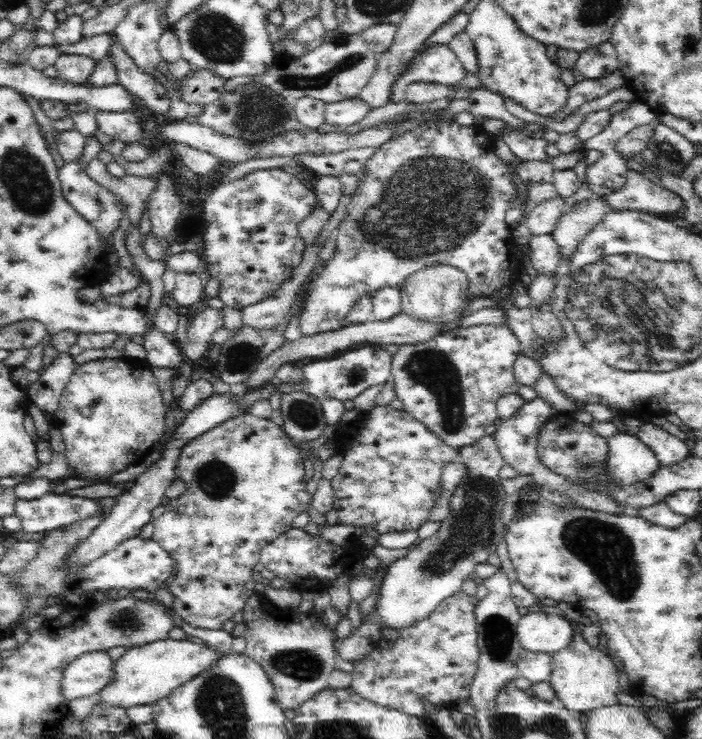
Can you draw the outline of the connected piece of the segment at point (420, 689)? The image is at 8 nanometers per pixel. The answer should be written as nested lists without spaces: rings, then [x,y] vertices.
[[[460,591],[444,599],[428,618],[398,630],[398,639],[389,651],[378,648],[364,661],[354,664],[350,687],[373,704],[416,717],[426,714],[426,706],[420,700],[449,709],[463,699],[468,700],[479,655],[474,622],[477,601]]]

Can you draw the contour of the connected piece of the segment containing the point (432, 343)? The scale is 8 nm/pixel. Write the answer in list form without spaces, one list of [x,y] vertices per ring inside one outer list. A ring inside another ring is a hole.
[[[454,326],[439,336],[414,344],[399,344],[393,354],[391,378],[394,381],[396,398],[404,403],[428,430],[438,434],[454,448],[472,445],[486,434],[486,426],[497,418],[496,404],[506,394],[518,394],[519,384],[515,379],[513,364],[522,355],[522,345],[515,333],[507,326]]]

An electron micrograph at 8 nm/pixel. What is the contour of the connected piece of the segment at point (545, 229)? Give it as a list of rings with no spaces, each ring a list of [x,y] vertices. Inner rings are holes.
[[[559,197],[544,200],[532,210],[528,210],[524,221],[531,237],[550,235],[554,230],[554,226],[558,224],[558,218],[562,216],[565,210],[564,200]]]

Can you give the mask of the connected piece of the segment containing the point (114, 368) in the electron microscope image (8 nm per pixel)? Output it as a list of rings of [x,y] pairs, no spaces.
[[[98,358],[78,364],[60,397],[57,410],[62,410],[63,419],[54,419],[53,425],[62,432],[68,464],[76,469],[75,477],[90,477],[96,482],[143,461],[153,443],[164,434],[162,396],[156,376],[141,359]]]

